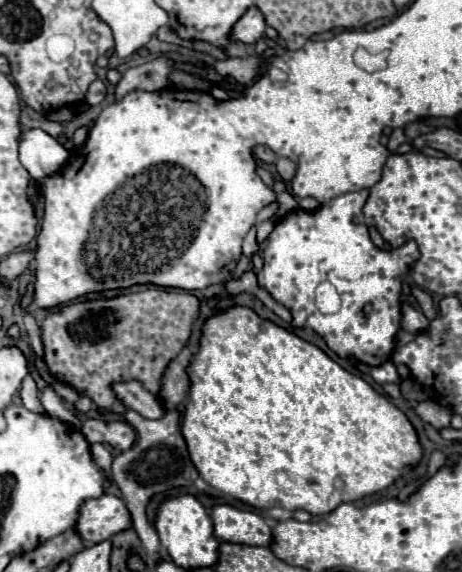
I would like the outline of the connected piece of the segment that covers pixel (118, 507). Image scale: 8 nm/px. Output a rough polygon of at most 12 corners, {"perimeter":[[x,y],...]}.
{"perimeter":[[103,493],[79,507],[73,529],[91,547],[129,527],[123,499]]}

